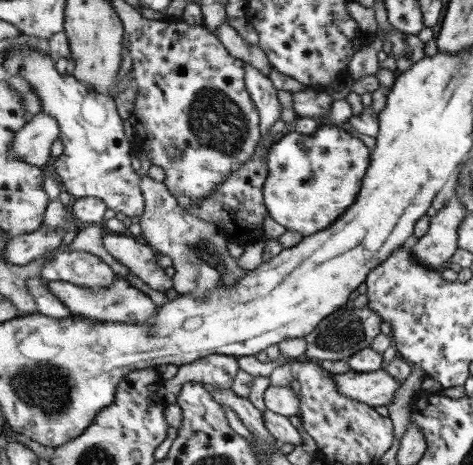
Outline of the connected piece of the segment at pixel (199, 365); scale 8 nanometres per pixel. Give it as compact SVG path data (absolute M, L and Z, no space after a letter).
M208 356L196 363L180 367L178 375L164 383L162 394L168 397L168 405L174 405L181 392L181 385L186 382L195 381L220 389L232 389L240 370L240 363L236 357Z

